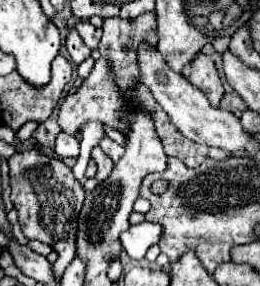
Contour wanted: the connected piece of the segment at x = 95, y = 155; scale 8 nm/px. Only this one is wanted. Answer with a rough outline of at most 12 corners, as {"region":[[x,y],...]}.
{"region":[[99,146],[91,158],[97,162],[97,182],[107,180],[113,170],[111,160]]}

